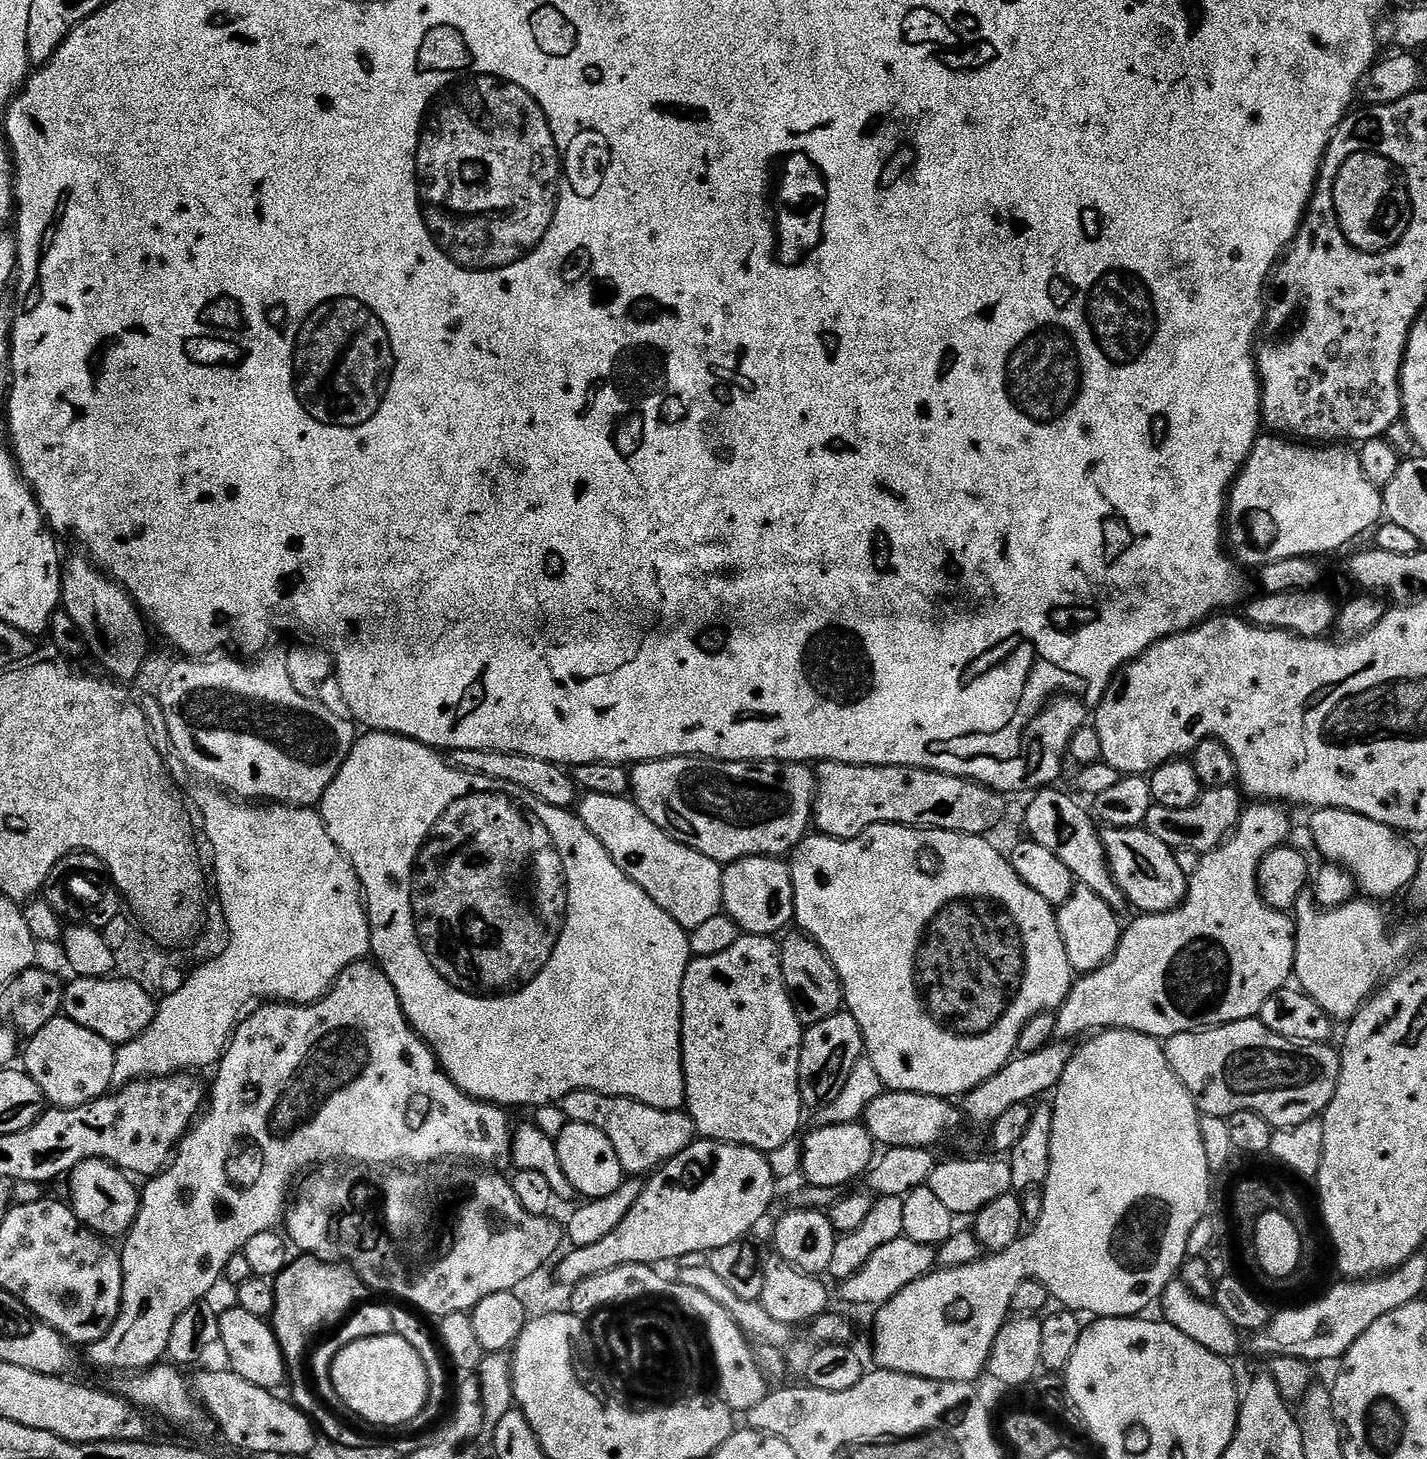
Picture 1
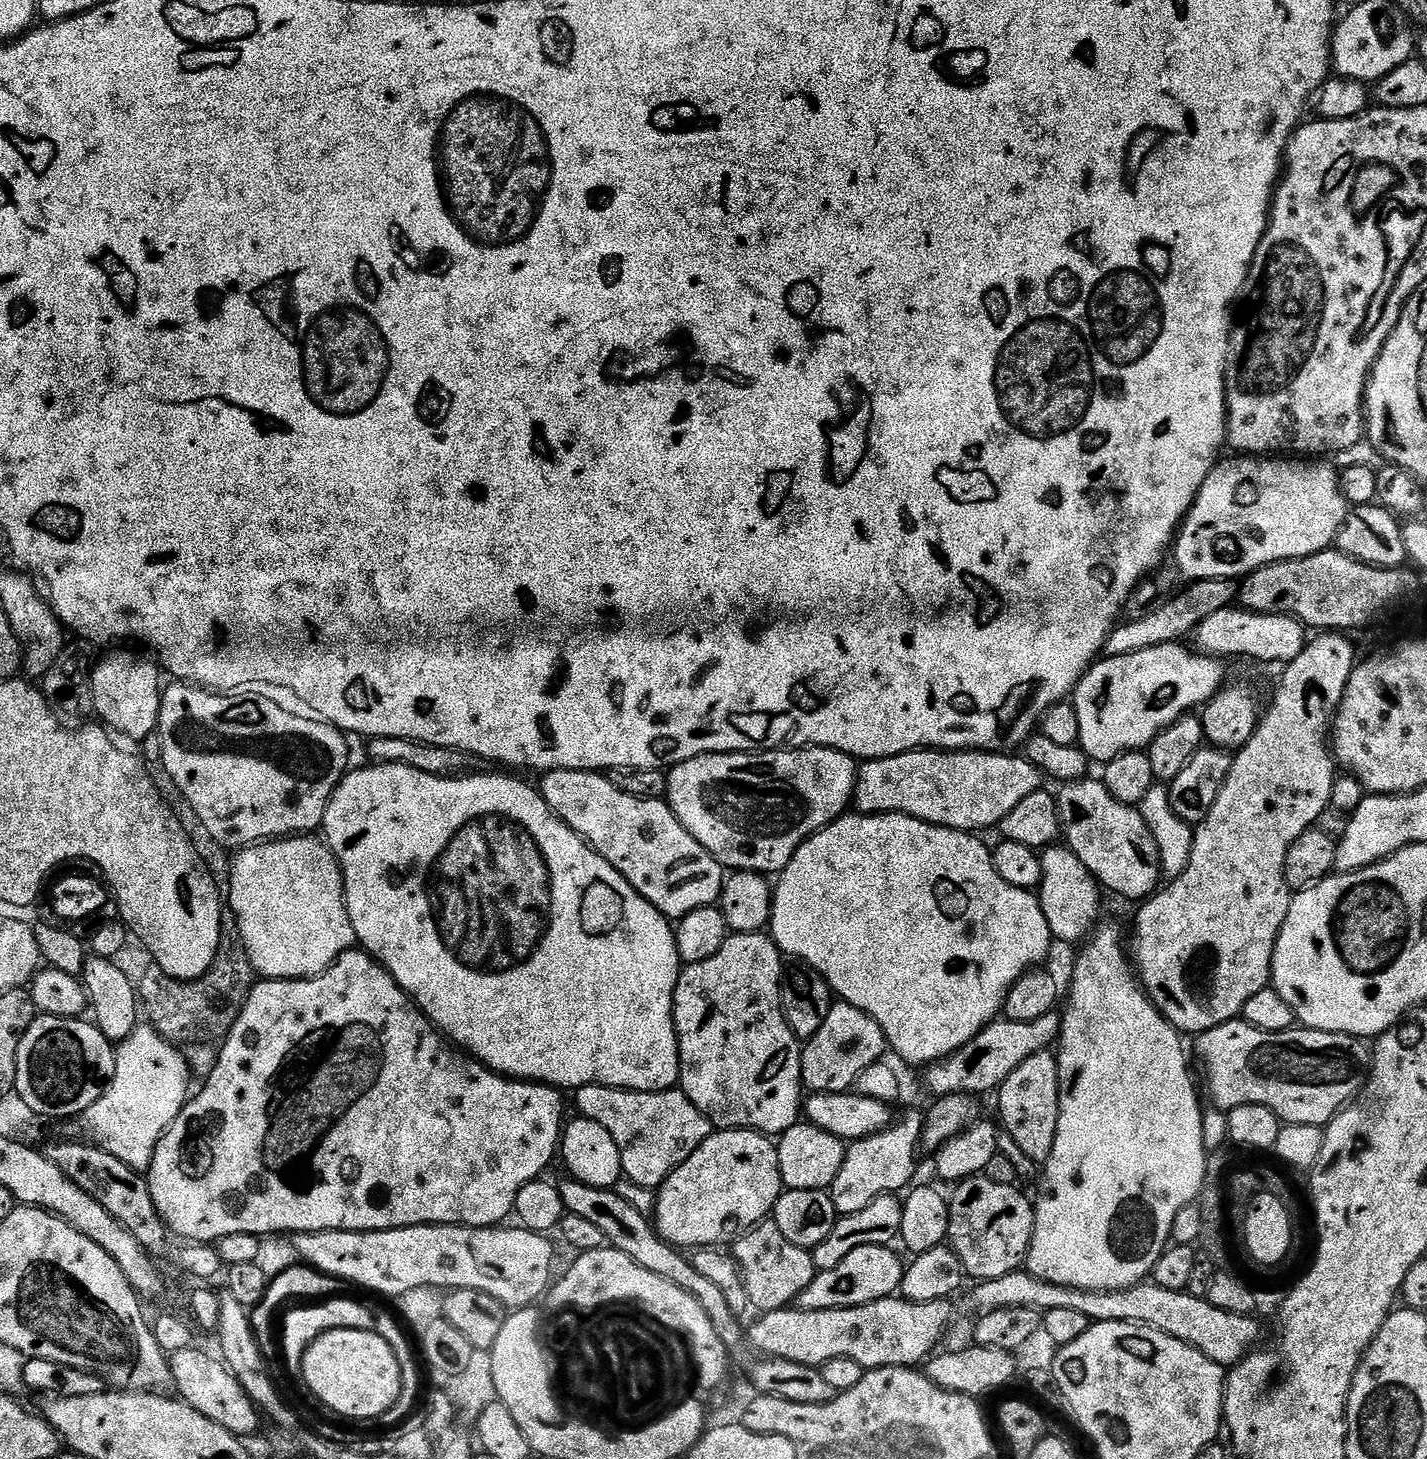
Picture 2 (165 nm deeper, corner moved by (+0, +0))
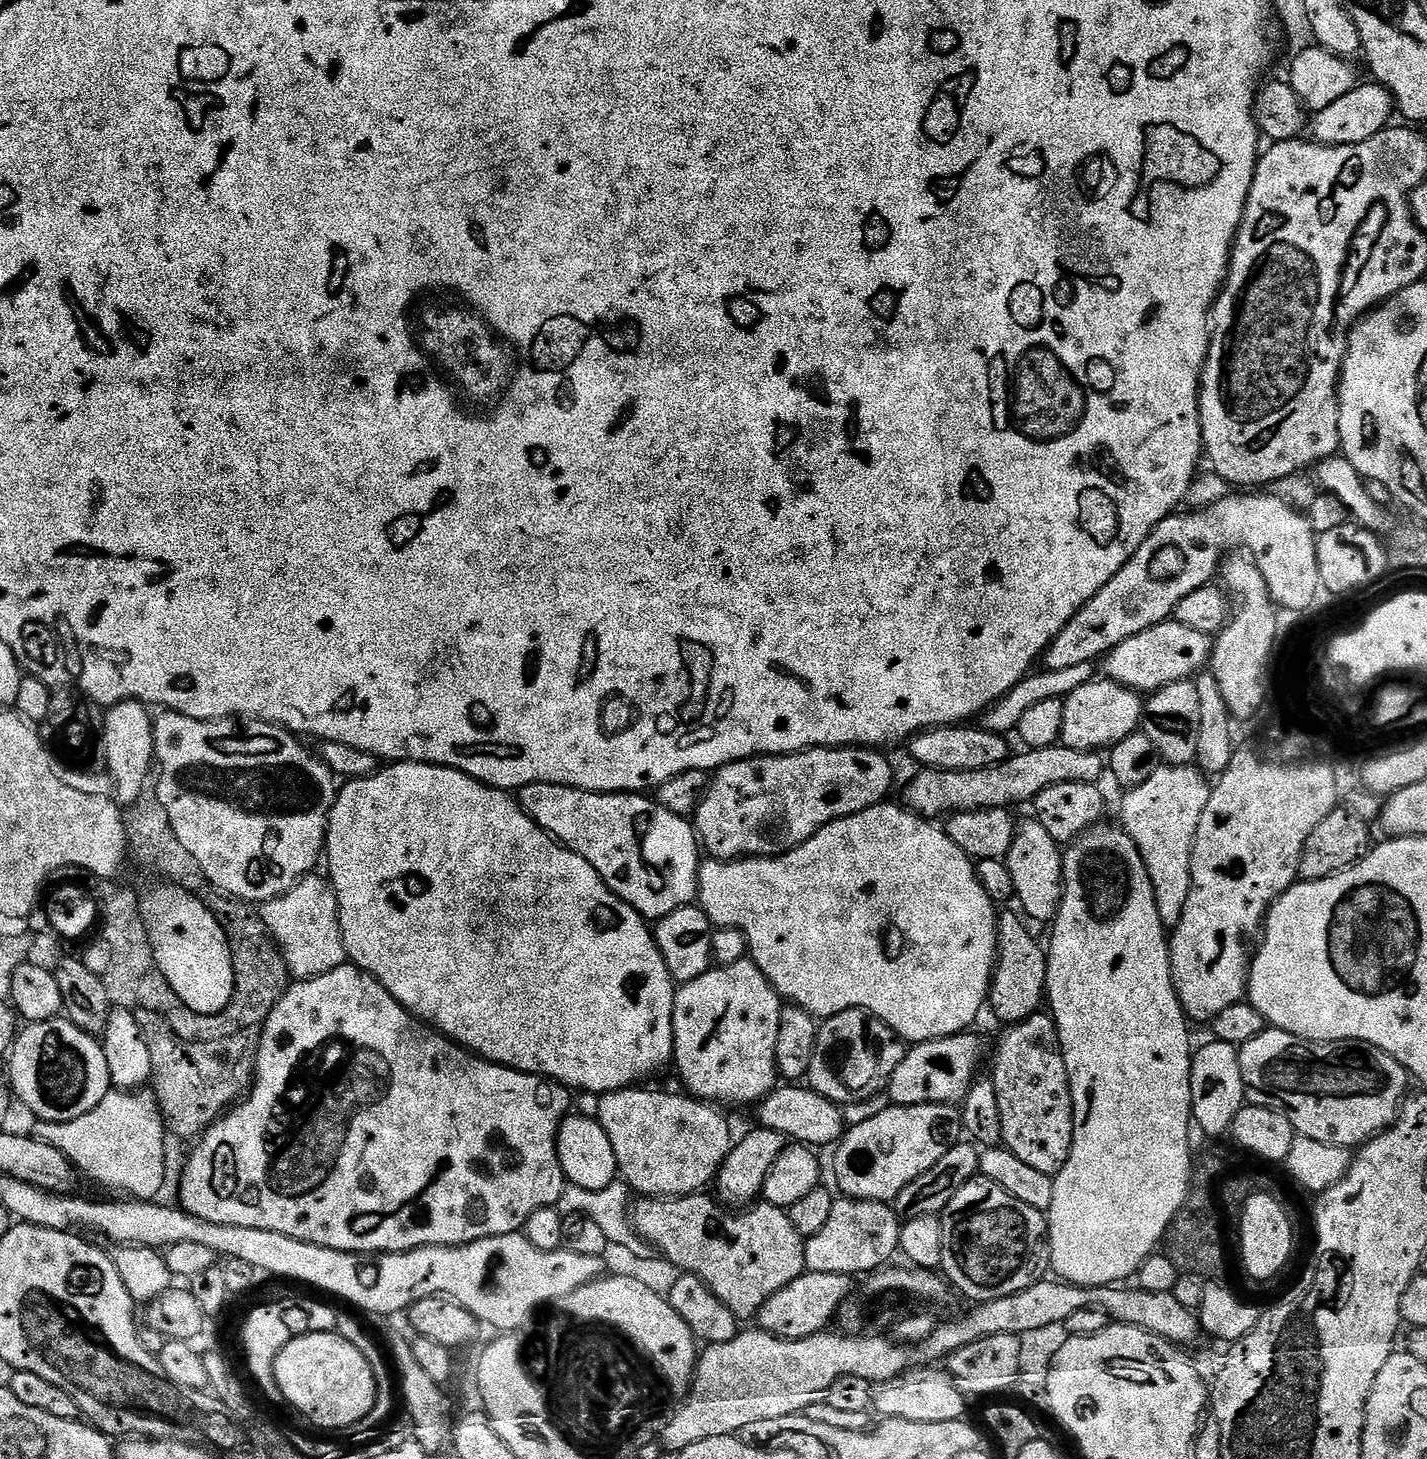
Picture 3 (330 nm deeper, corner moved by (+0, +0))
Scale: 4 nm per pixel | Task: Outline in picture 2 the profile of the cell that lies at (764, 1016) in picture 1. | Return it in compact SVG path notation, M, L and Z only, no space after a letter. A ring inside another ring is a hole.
M742 932L729 935L724 945L720 948L714 958L710 958L701 964L687 965L681 971L680 981L674 994L674 1022L676 1023L676 1037L680 1043L680 1083L685 1096L698 1109L700 1113L706 1116L716 1130L747 1130L750 1132L759 1132L769 1138L779 1138L788 1132L797 1124L802 1116L802 1055L801 1041L797 1040L796 1035L792 1033L792 1028L788 1025L788 1020L784 1017L785 1005L782 1003L782 992L780 996L780 975L784 968L780 965L782 953L777 948L771 935L764 932Z

